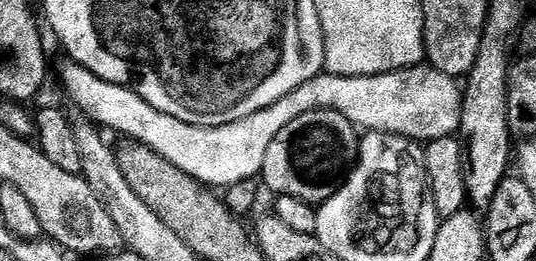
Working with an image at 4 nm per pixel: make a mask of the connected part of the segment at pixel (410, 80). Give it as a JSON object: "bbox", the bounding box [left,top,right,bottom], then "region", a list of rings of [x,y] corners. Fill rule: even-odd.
{"bbox":[61,61,462,189],"region":[[[65,61],[65,64],[62,65],[61,83],[65,86],[70,101],[85,114],[82,116],[86,120],[92,121],[101,129],[110,127],[111,130],[126,135],[129,138],[126,140],[132,141],[134,144],[155,149],[155,153],[159,153],[164,159],[171,161],[171,165],[175,165],[175,169],[183,169],[183,173],[195,177],[200,183],[213,189],[218,189],[217,187],[226,189],[237,182],[248,179],[256,180],[263,169],[263,157],[267,157],[267,148],[270,147],[271,141],[275,141],[275,136],[286,125],[291,125],[291,121],[295,121],[295,117],[308,111],[338,111],[341,116],[347,117],[359,129],[406,136],[416,143],[426,143],[449,135],[454,136],[460,130],[461,125],[462,88],[452,76],[435,70],[431,65],[408,67],[405,70],[368,75],[367,77],[339,77],[338,75],[322,73],[311,81],[299,85],[299,89],[287,93],[287,97],[275,101],[275,105],[271,105],[267,109],[259,109],[239,121],[231,121],[227,125],[219,125],[218,127],[187,125],[167,113],[159,113],[159,109],[147,105],[147,101],[143,101],[143,97],[139,97],[130,87],[120,87],[114,83],[103,81],[83,65],[72,61]]]}

